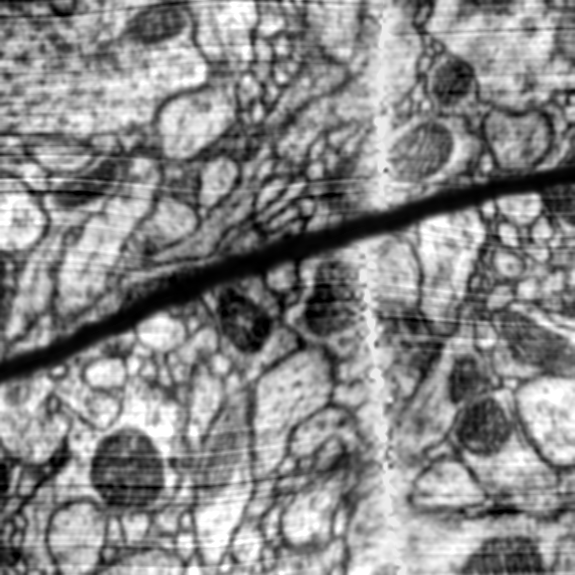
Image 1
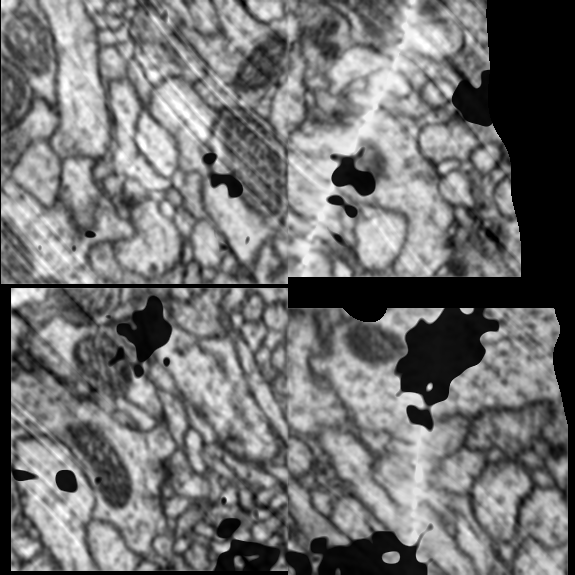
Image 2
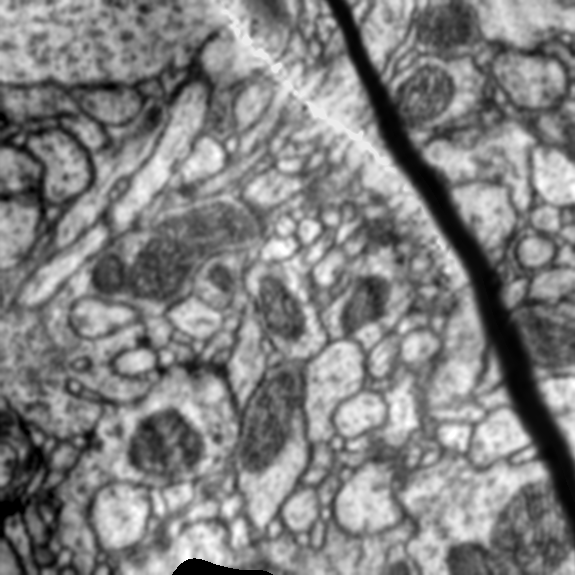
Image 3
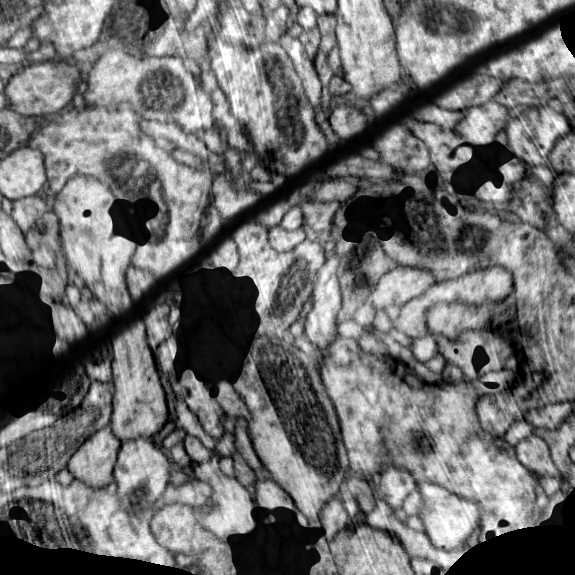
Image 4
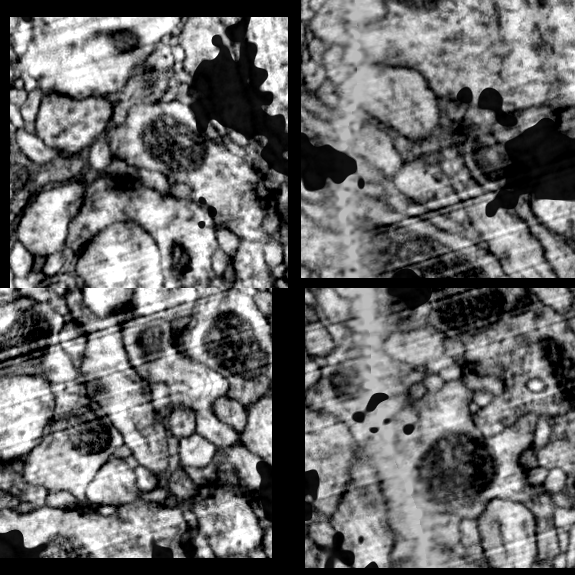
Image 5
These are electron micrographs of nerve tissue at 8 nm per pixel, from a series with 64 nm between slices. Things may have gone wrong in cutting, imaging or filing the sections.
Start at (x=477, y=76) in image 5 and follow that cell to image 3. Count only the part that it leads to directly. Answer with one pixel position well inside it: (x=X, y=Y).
(x=41, y=12)

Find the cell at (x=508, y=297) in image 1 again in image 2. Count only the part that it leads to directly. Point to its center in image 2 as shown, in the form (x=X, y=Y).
(x=26, y=548)

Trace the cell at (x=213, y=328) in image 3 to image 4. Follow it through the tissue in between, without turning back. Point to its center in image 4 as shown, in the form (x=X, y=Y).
(x=399, y=285)

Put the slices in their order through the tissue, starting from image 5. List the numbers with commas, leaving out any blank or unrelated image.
5, 1, 3, 2, 4

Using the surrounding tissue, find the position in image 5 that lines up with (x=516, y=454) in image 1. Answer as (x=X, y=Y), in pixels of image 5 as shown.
(x=52, y=453)

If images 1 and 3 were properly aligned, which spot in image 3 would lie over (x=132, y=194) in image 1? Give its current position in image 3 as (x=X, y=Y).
(x=172, y=139)

